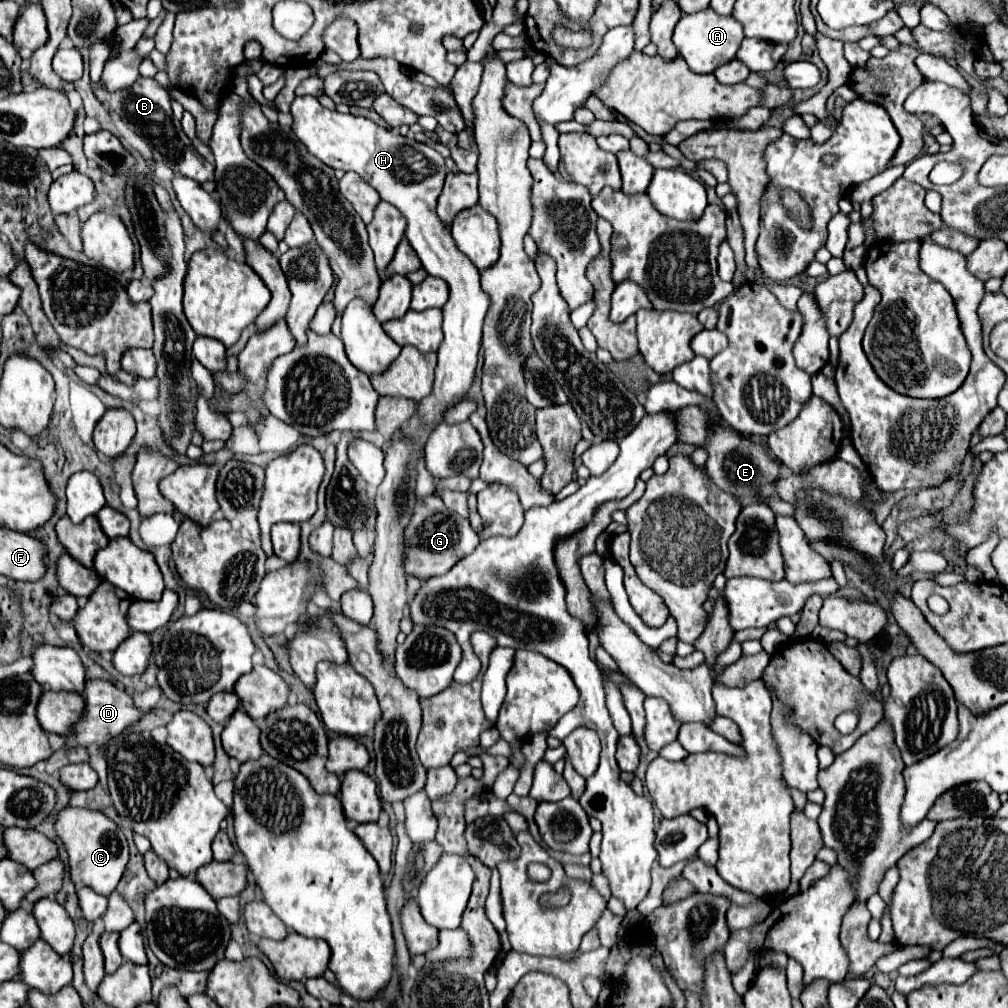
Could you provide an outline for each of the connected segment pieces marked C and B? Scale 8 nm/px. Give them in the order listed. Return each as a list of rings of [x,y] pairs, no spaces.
[[[65,806],[55,816],[53,828],[69,854],[69,874],[73,884],[77,888],[87,886],[93,888],[97,894],[109,896],[117,888],[129,860],[127,840],[123,832],[117,828],[117,824],[97,810]]]
[[[139,76],[133,86],[117,90],[117,92],[109,92],[109,90],[105,90],[105,86],[95,84],[93,92],[95,92],[97,100],[111,114],[117,114],[135,134],[139,134],[147,144],[151,144],[155,162],[167,162],[173,168],[173,172],[193,178],[199,184],[213,180],[213,164],[209,160],[205,160],[203,156],[199,156],[197,150],[193,148],[191,140],[183,134],[181,122],[171,112],[171,98],[169,98],[167,90],[161,84],[157,84],[153,78]]]

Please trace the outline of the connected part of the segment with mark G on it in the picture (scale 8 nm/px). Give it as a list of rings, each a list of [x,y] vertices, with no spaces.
[[[427,496],[423,502],[415,504],[415,514],[411,518],[411,526],[407,526],[407,574],[417,576],[419,580],[427,580],[431,576],[441,576],[463,556],[471,554],[479,544],[477,532],[471,528],[469,520],[461,518],[453,510],[449,510],[439,496]]]

